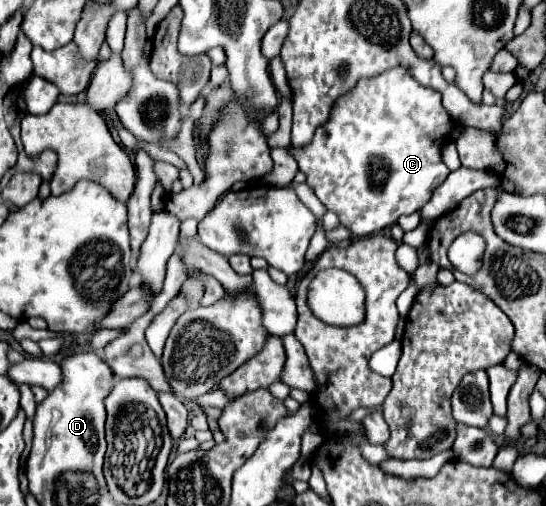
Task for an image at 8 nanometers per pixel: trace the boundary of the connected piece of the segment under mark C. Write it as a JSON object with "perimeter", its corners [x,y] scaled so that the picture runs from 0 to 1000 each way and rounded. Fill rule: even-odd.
{"perimeter":[[[720,134],[720,138],[709,138],[709,142],[694,146],[694,150],[683,150],[683,154],[676,154],[676,158],[654,162],[654,168],[639,186],[628,186],[625,194],[617,194],[617,202],[610,206],[610,217],[603,221],[603,237],[599,237],[592,249],[581,253],[573,277],[570,277],[562,289],[551,289],[551,292],[544,292],[544,289],[526,289],[526,296],[529,296],[529,304],[544,316],[548,336],[562,348],[562,364],[573,372],[577,387],[599,407],[599,415],[614,419],[614,423],[621,427],[621,439],[625,439],[647,466],[676,466],[676,462],[683,462],[683,458],[701,455],[705,447],[720,447],[731,427],[771,415],[775,403],[782,403],[782,395],[789,391],[793,375],[804,372],[804,368],[815,360],[815,352],[819,352],[819,344],[822,344],[822,332],[815,328],[815,320],[811,320],[811,312],[808,312],[808,296],[811,283],[819,281],[819,277],[828,277],[826,259],[832,253],[833,237],[830,237],[830,233],[822,229],[822,221],[811,213],[811,206],[808,206],[808,186],[804,186],[800,178],[764,166],[756,154],[749,154],[749,146],[745,146],[742,134]],[[705,328],[709,328],[709,344],[705,344],[705,352],[694,352],[694,336],[705,336]]]}

